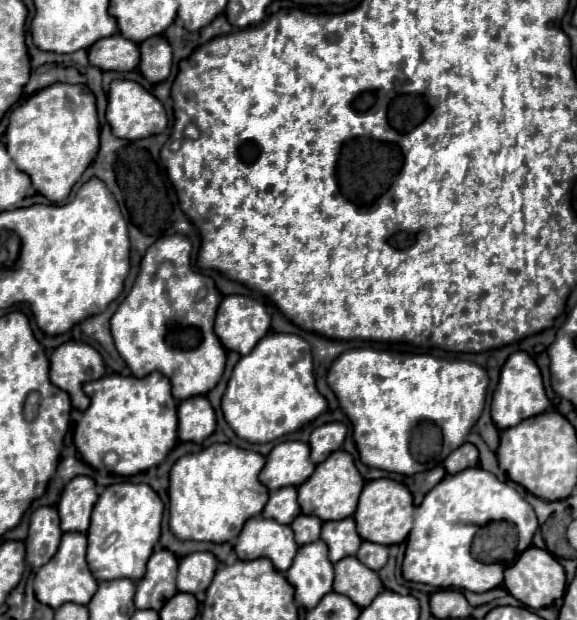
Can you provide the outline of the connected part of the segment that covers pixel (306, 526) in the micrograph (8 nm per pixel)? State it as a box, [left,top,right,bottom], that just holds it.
[291,515,323,545]

